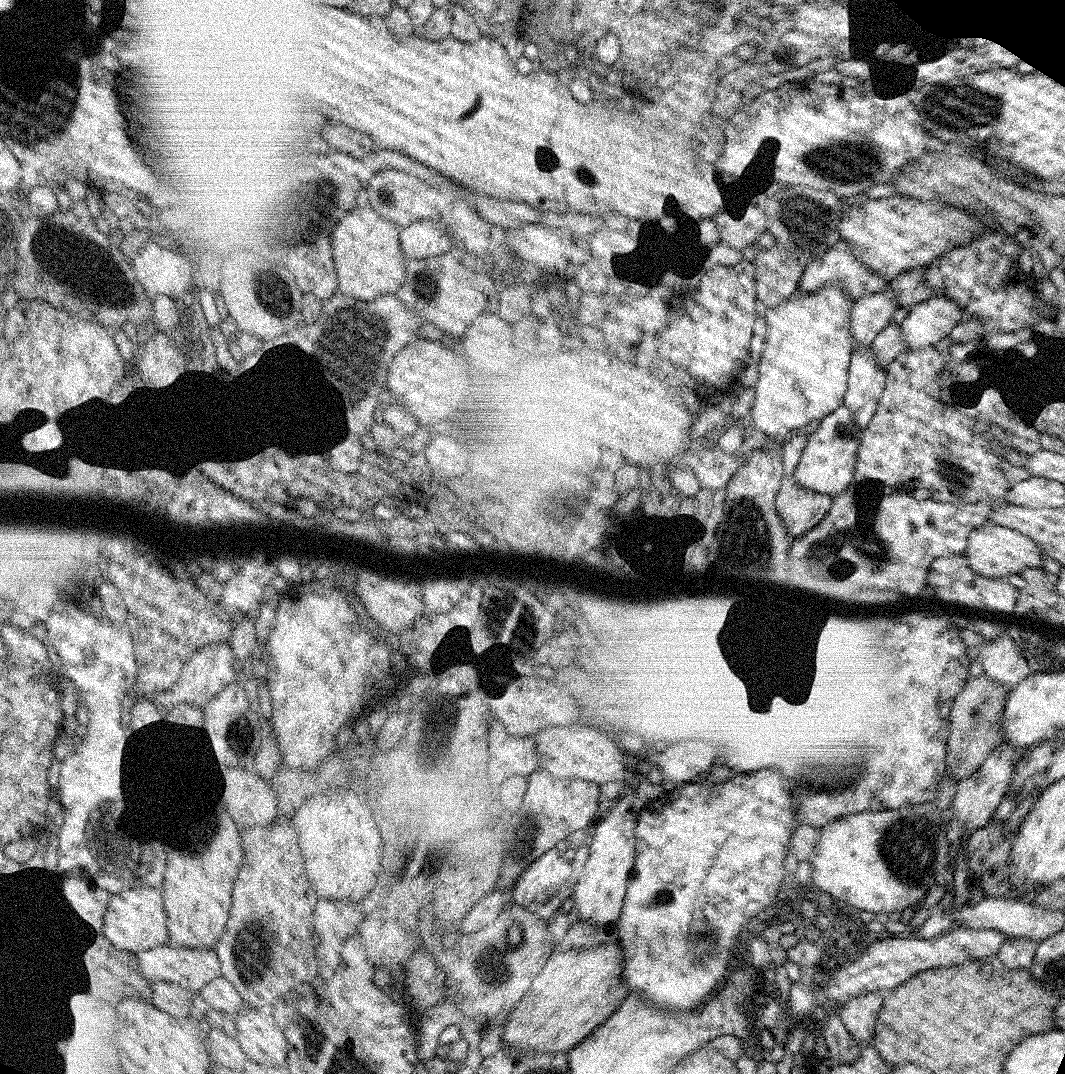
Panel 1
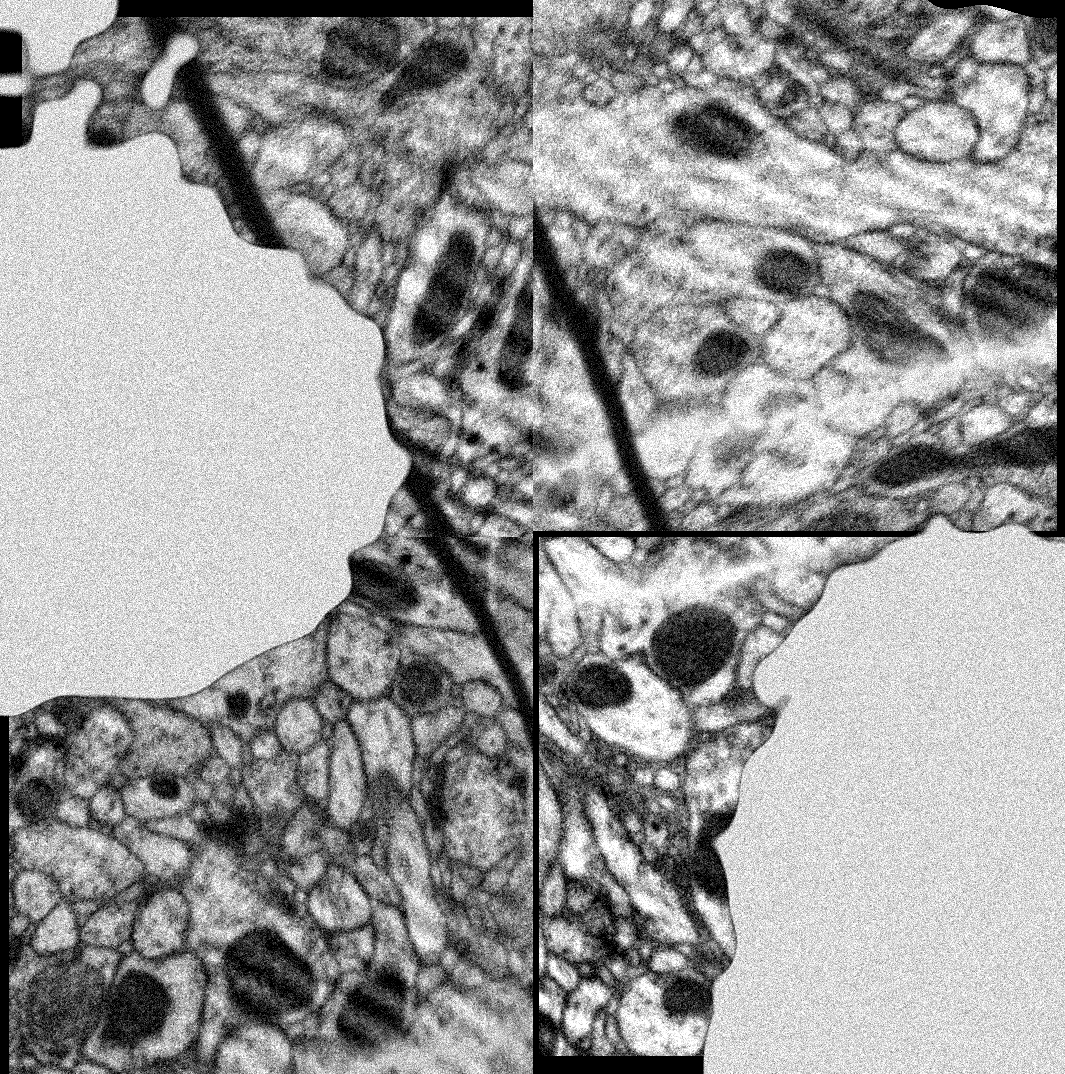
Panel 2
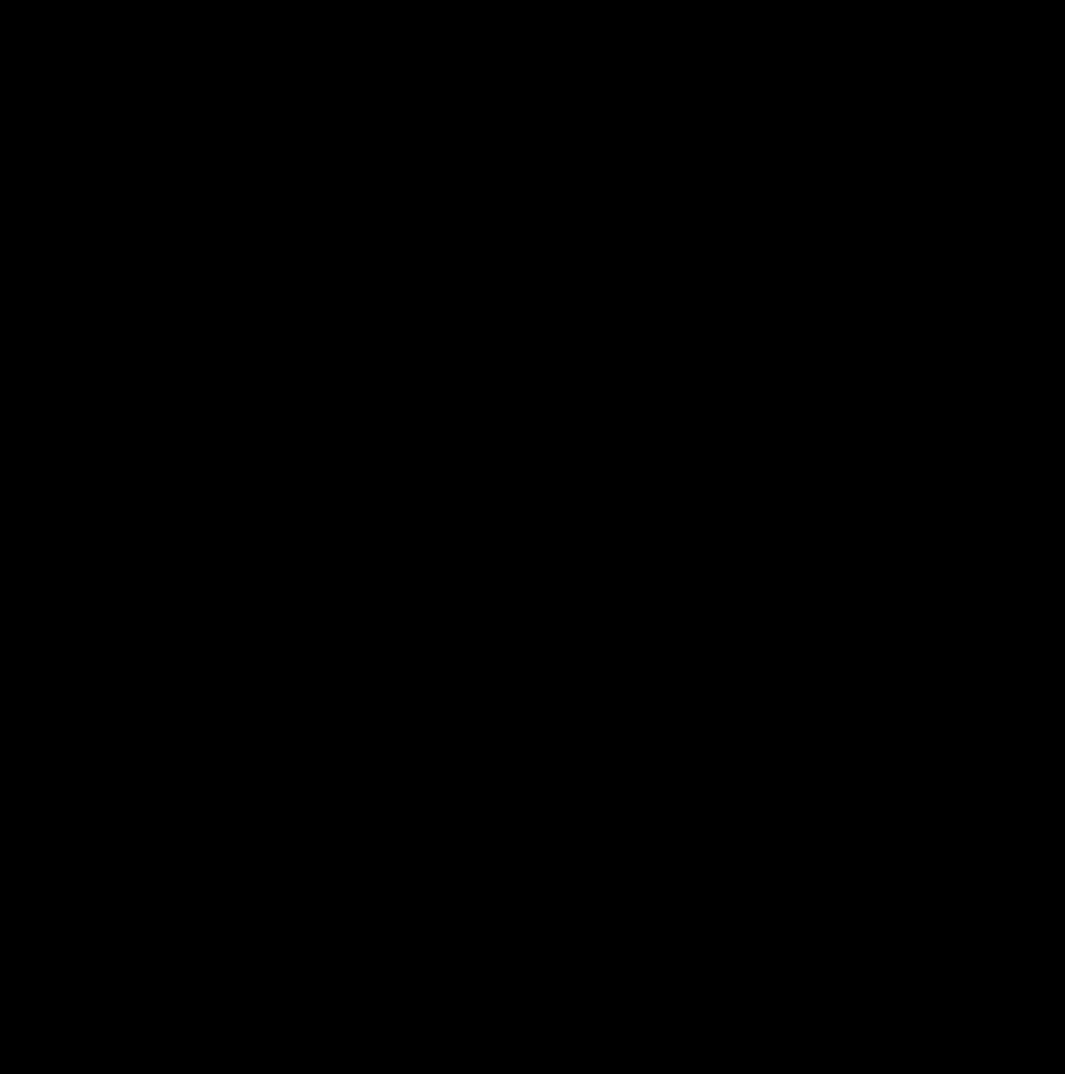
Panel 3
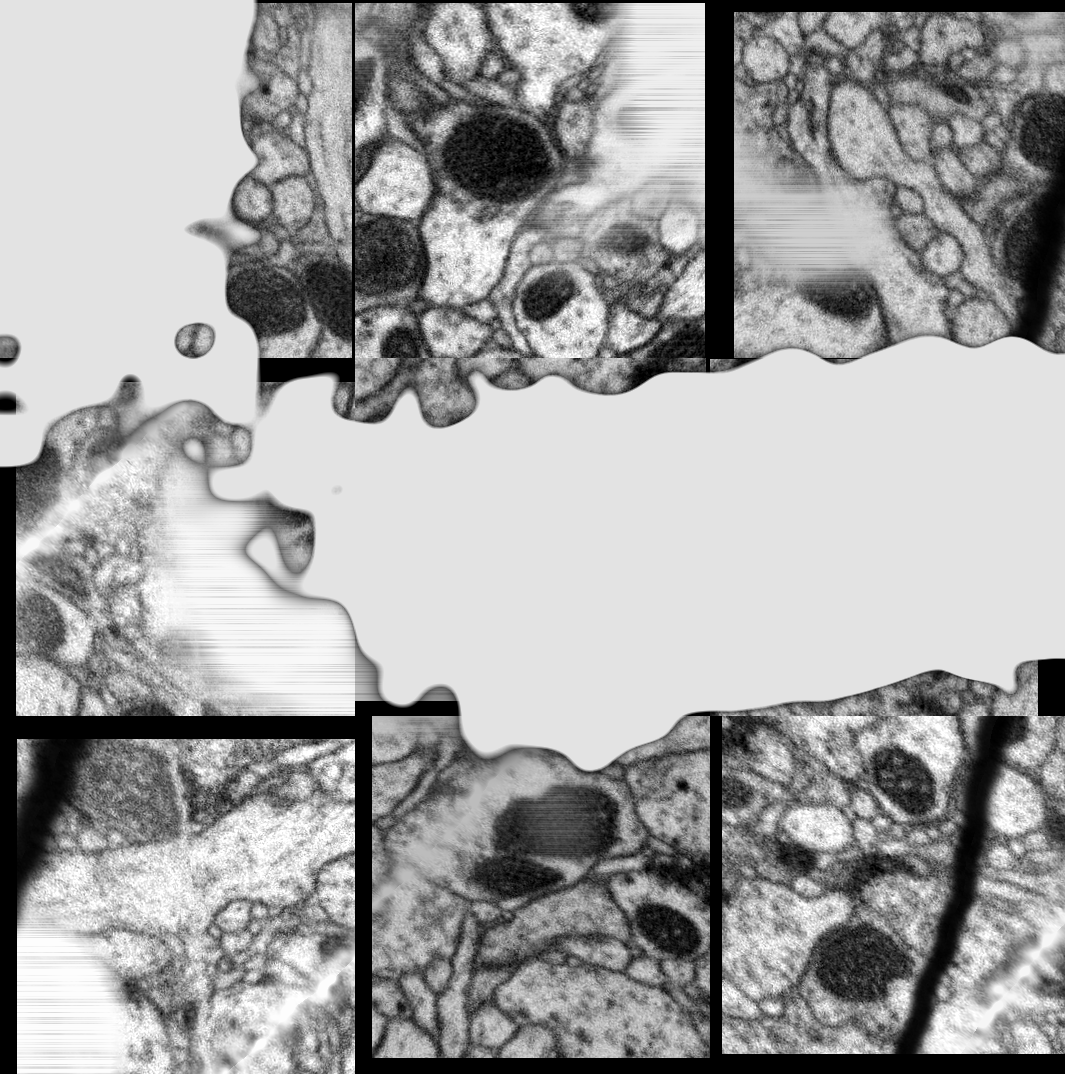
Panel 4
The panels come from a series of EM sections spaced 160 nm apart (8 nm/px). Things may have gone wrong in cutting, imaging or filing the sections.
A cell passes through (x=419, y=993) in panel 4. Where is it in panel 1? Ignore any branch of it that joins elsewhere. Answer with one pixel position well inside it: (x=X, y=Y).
(x=869, y=319)

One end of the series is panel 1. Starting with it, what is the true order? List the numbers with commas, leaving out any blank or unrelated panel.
1, 2, 4

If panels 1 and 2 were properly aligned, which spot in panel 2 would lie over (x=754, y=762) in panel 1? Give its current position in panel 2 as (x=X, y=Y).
(x=751, y=657)

